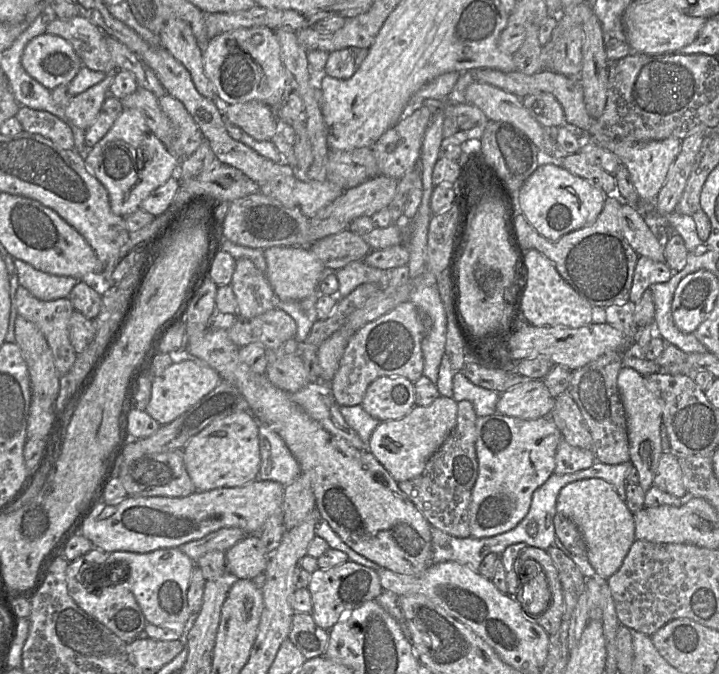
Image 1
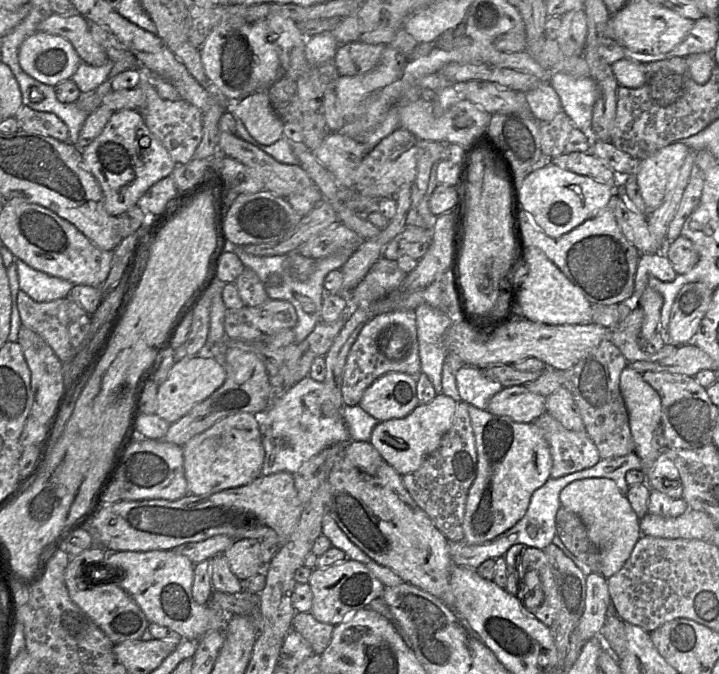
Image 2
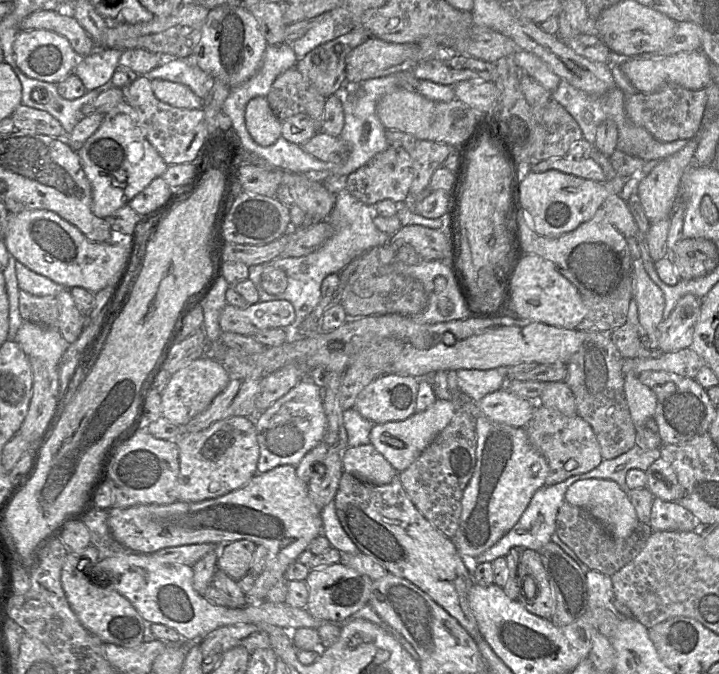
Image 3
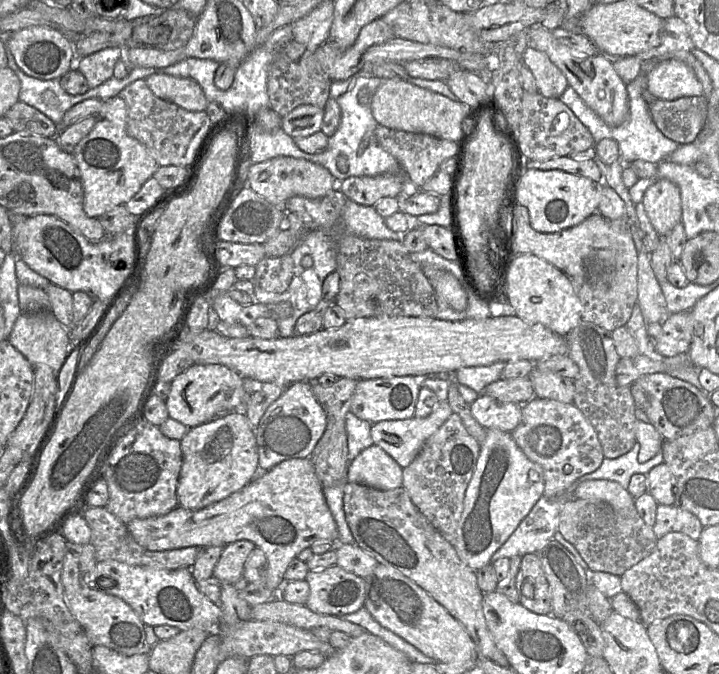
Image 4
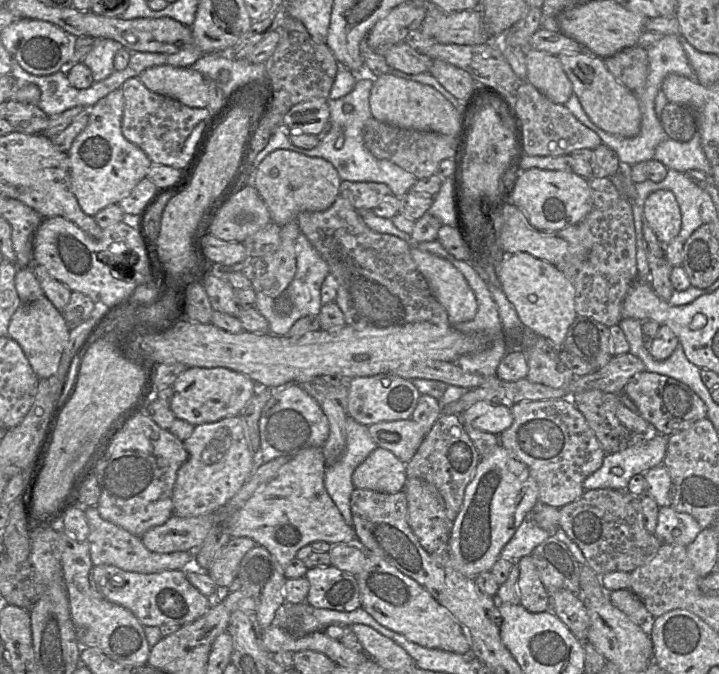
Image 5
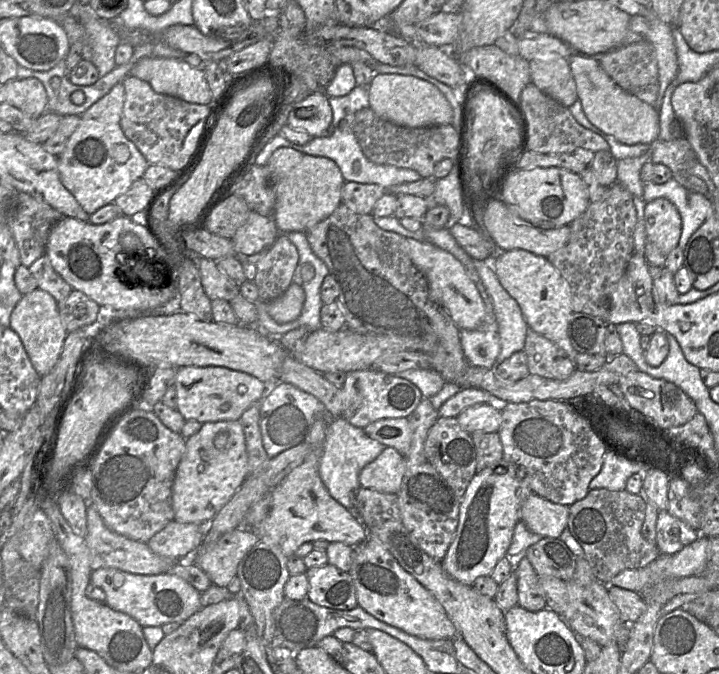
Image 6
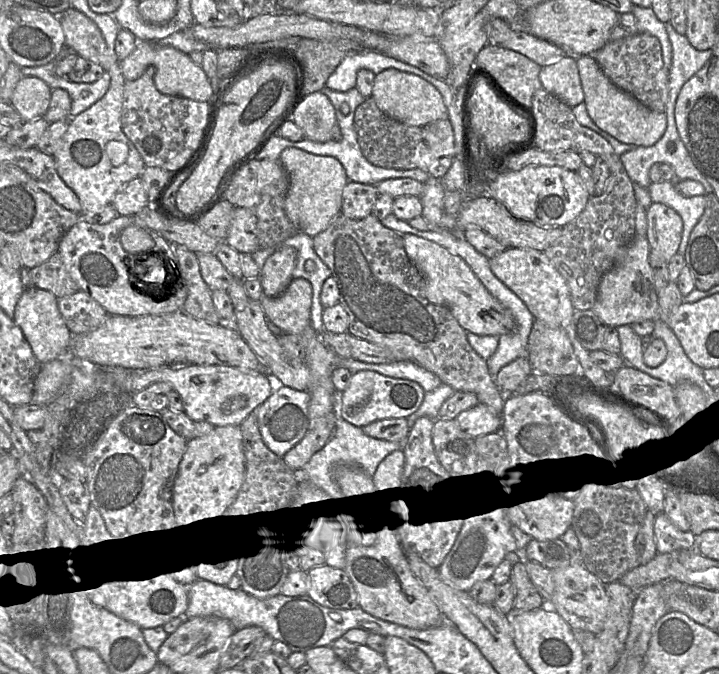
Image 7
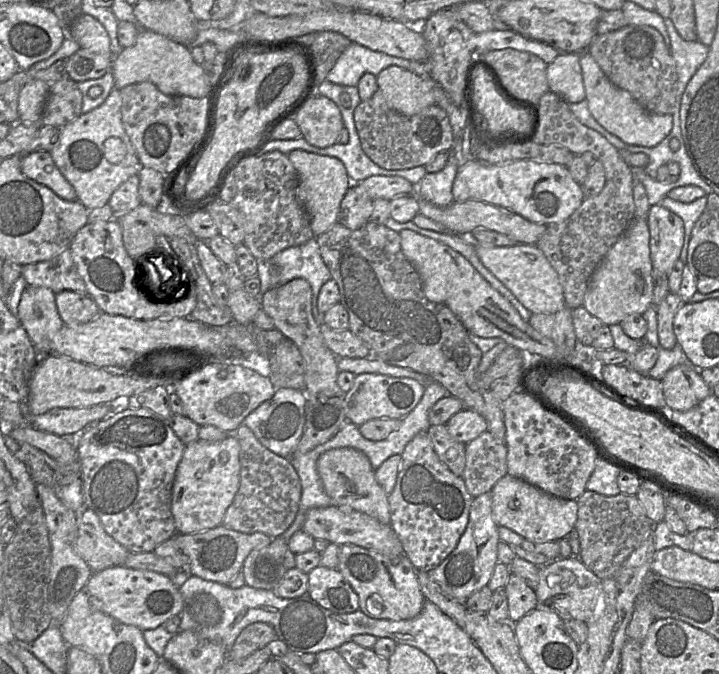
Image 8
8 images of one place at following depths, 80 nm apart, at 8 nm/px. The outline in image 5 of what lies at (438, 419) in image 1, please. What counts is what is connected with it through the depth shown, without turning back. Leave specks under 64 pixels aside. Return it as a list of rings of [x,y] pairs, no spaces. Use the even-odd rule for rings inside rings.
[[[412,419],[382,421],[367,427],[378,447],[391,451],[405,464],[411,460],[426,436]]]

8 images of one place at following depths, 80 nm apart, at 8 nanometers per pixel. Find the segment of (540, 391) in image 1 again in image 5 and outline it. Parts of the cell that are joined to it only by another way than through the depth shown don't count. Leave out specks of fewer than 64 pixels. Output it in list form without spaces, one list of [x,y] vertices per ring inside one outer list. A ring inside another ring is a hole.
[[[478,401],[467,408],[460,418],[465,425],[481,431],[500,435],[513,423],[511,405],[490,404],[487,401]]]

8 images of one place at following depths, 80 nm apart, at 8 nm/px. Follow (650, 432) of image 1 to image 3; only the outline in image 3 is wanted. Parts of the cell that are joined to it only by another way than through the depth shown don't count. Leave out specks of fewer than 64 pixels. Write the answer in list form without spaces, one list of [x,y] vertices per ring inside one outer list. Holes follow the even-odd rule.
[[[625,375],[624,393],[636,430],[645,428],[647,420],[653,418],[656,410],[655,393],[642,384],[637,375]]]

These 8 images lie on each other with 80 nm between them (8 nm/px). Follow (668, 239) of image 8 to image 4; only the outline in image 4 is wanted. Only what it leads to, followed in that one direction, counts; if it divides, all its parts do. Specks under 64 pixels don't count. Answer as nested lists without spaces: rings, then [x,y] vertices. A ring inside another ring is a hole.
[[[660,179],[648,187],[642,203],[650,223],[662,238],[682,220],[680,189],[668,179]]]

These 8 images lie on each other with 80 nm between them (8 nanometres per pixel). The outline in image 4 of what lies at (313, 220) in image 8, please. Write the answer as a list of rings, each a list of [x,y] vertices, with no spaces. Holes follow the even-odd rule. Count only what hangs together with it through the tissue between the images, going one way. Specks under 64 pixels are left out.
[[[279,156],[253,163],[248,171],[247,185],[259,196],[285,211],[286,201],[293,196],[316,199],[336,189],[337,180],[323,166],[301,158]]]

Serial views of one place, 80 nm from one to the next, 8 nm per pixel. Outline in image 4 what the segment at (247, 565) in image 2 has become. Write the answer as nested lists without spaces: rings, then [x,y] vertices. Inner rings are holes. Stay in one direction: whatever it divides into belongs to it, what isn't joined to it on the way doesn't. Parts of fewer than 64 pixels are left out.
[[[238,540],[223,547],[213,570],[214,580],[232,585],[238,581],[243,576],[244,563],[255,547],[249,540]]]

